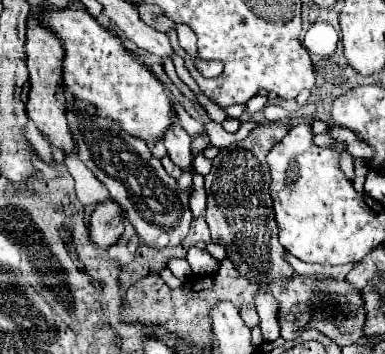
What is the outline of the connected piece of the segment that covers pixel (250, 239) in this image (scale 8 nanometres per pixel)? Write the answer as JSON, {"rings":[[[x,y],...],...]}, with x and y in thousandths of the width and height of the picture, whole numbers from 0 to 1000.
{"rings":[[[696,345],[649,373],[644,390],[571,418],[571,435],[551,452],[551,480],[535,492],[535,627],[545,638],[551,684],[577,689],[592,729],[618,751],[618,768],[660,797],[706,802],[712,791],[764,774],[758,751],[738,734],[743,701],[722,684],[722,638],[712,621],[712,588],[701,559],[701,480],[691,441],[712,407],[722,407],[753,367],[753,350]]]}

